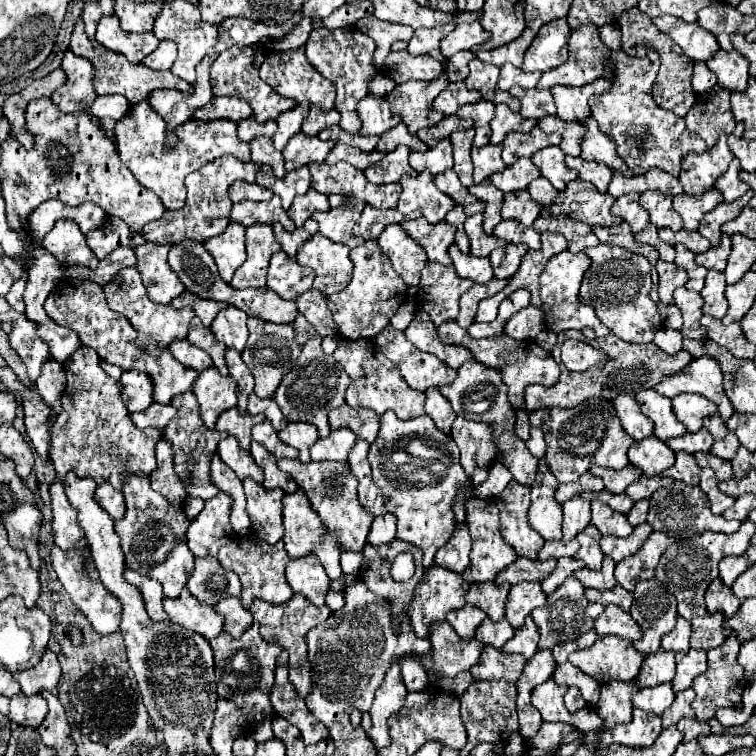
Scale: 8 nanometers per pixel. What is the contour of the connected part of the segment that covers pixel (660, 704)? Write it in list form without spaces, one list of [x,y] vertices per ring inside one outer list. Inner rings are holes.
[[[660,684],[654,688],[640,688],[640,692],[636,692],[636,696],[632,696],[632,704],[636,708],[642,708],[646,712],[654,712],[654,714],[662,714],[668,706],[672,706],[674,702],[674,692],[670,684]]]

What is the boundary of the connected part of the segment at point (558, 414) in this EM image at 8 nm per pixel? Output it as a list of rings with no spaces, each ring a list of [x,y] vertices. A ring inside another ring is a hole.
[[[586,400],[576,408],[550,408],[550,416],[542,426],[548,444],[548,466],[558,482],[576,482],[592,464],[620,470],[628,464],[628,448],[634,442],[622,428],[614,404],[608,400]]]

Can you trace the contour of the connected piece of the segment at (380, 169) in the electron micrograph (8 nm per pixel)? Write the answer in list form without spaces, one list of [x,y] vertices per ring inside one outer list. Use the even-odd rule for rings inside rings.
[[[400,146],[392,152],[388,152],[380,162],[372,164],[364,174],[370,182],[374,184],[388,184],[388,182],[398,182],[402,174],[418,174],[416,170],[410,168],[408,164],[408,154],[410,150],[406,146]]]

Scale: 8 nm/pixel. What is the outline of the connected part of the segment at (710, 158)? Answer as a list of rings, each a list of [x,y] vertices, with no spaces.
[[[720,136],[720,140],[702,154],[684,156],[684,164],[678,178],[684,186],[684,192],[702,194],[704,190],[710,190],[716,178],[728,168],[732,158],[734,156],[726,144],[726,136]]]

